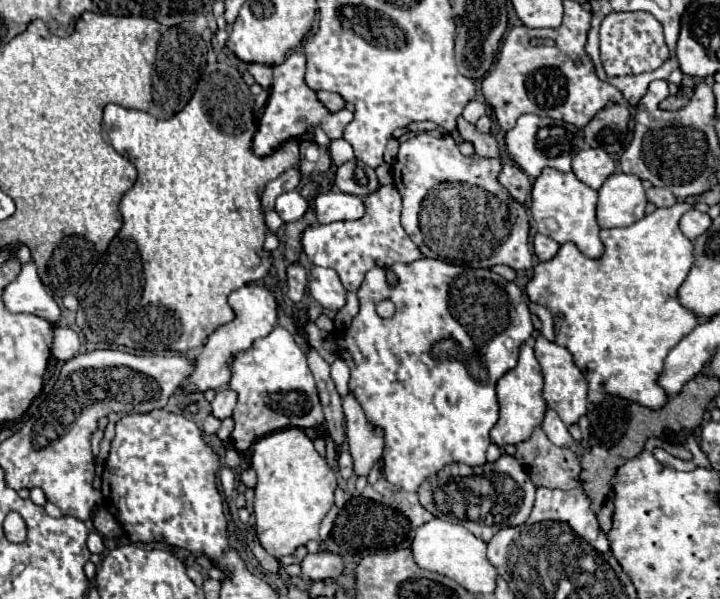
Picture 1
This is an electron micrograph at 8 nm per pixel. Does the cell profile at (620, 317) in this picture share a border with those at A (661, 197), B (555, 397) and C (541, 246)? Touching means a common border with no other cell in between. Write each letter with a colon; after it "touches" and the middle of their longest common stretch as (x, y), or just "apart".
A: touches (666, 206)
B: touches (578, 369)
C: touches (551, 257)

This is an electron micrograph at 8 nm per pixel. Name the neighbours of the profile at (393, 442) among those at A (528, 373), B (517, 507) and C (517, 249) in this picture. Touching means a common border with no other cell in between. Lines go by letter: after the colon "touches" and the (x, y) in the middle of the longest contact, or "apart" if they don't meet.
A: touches (496, 392)
B: touches (446, 465)
C: touches (455, 263)

